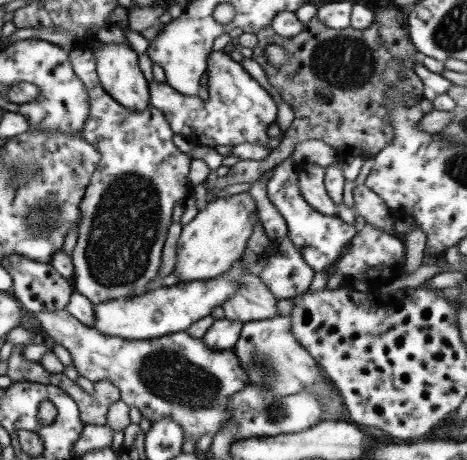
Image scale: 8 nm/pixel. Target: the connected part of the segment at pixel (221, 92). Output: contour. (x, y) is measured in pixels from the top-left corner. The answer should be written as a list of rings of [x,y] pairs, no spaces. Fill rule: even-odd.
[[[223,50],[211,51],[206,65],[208,100],[202,100],[197,95],[178,93],[166,82],[156,82],[153,78],[148,86],[149,105],[165,115],[174,133],[182,135],[194,146],[272,142],[266,130],[276,122],[278,108],[268,91],[245,71],[241,63],[232,60]]]

